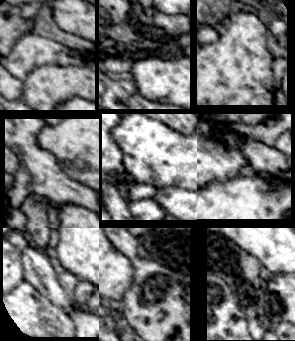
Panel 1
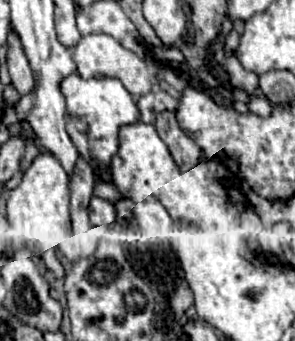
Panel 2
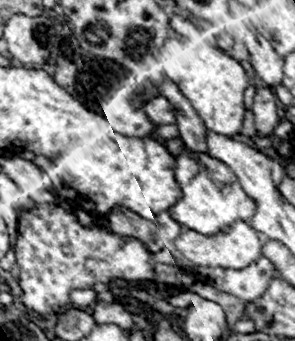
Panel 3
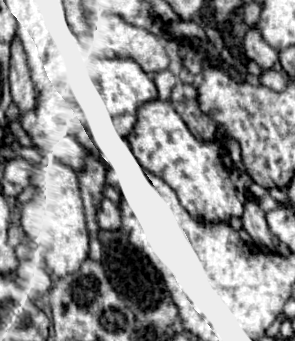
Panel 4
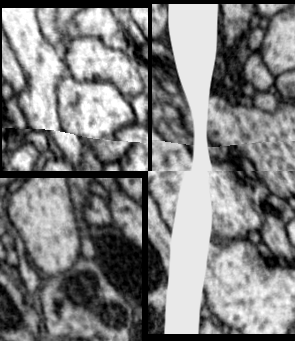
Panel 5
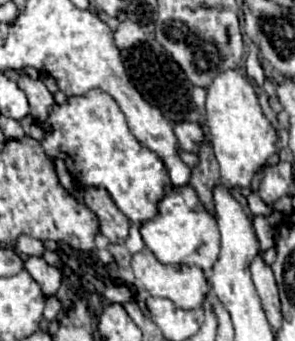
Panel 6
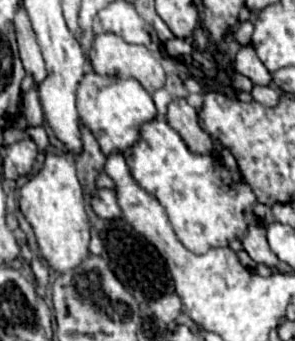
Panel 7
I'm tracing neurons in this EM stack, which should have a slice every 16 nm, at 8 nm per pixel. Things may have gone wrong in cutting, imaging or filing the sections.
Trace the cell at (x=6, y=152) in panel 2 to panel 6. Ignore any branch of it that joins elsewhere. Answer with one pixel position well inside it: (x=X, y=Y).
(x=275, y=179)

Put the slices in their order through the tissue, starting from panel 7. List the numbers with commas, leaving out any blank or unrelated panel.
7, 6, 5, 4, 3, 2, 1

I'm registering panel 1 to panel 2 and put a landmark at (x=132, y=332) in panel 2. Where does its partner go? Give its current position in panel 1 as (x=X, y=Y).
(x=227, y=323)

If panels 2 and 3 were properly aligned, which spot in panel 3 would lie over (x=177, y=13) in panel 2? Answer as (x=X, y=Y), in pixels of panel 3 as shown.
(x=198, y=338)

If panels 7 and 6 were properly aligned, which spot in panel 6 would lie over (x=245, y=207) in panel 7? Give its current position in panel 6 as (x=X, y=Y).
(x=50, y=135)

